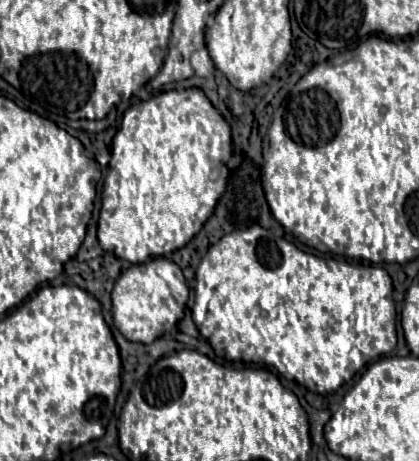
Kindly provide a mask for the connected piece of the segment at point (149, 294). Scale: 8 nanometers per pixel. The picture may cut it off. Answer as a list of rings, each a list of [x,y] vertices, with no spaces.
[[[156,258],[138,266],[130,266],[112,290],[114,324],[130,342],[150,344],[164,332],[172,330],[184,316],[188,286],[178,264],[168,258]]]

